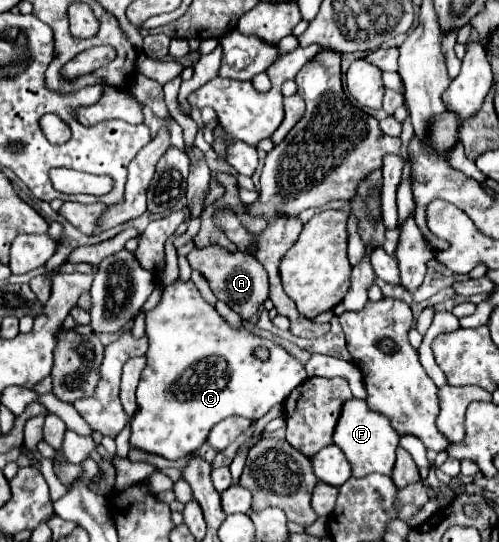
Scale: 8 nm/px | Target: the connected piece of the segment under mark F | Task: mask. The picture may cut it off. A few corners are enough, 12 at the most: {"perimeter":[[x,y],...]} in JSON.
{"perimeter":[[346,401],[334,443],[354,477],[390,475],[400,435]]}

